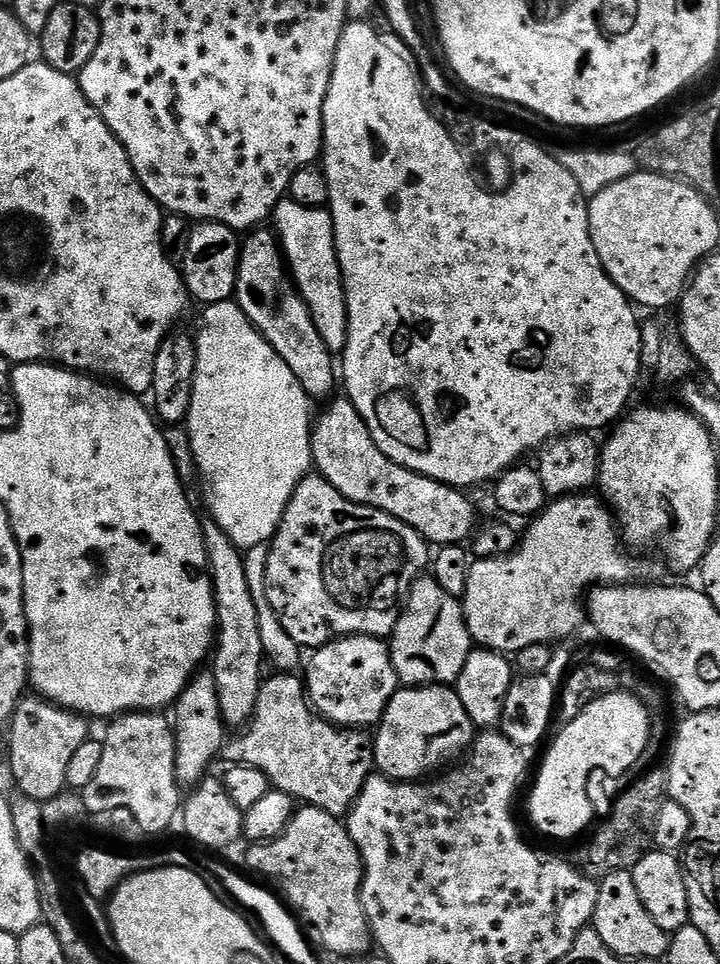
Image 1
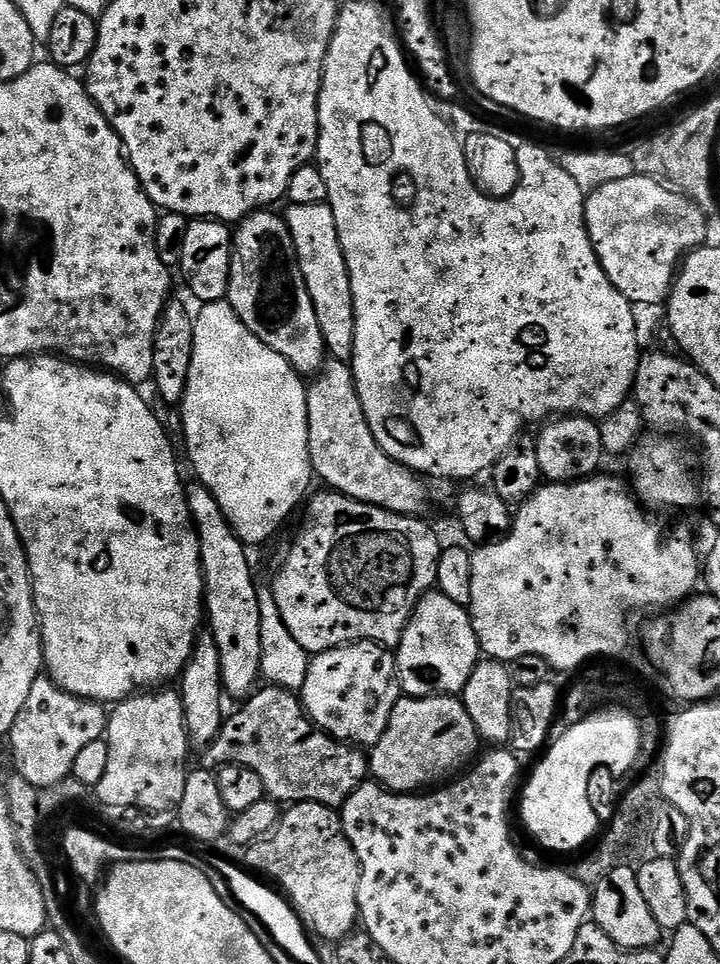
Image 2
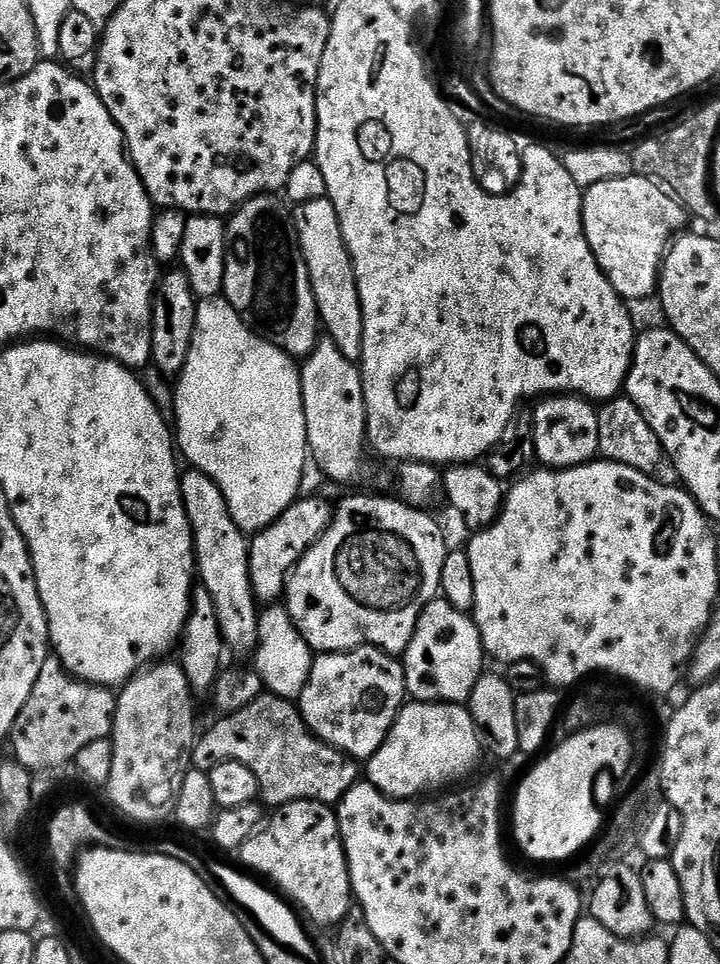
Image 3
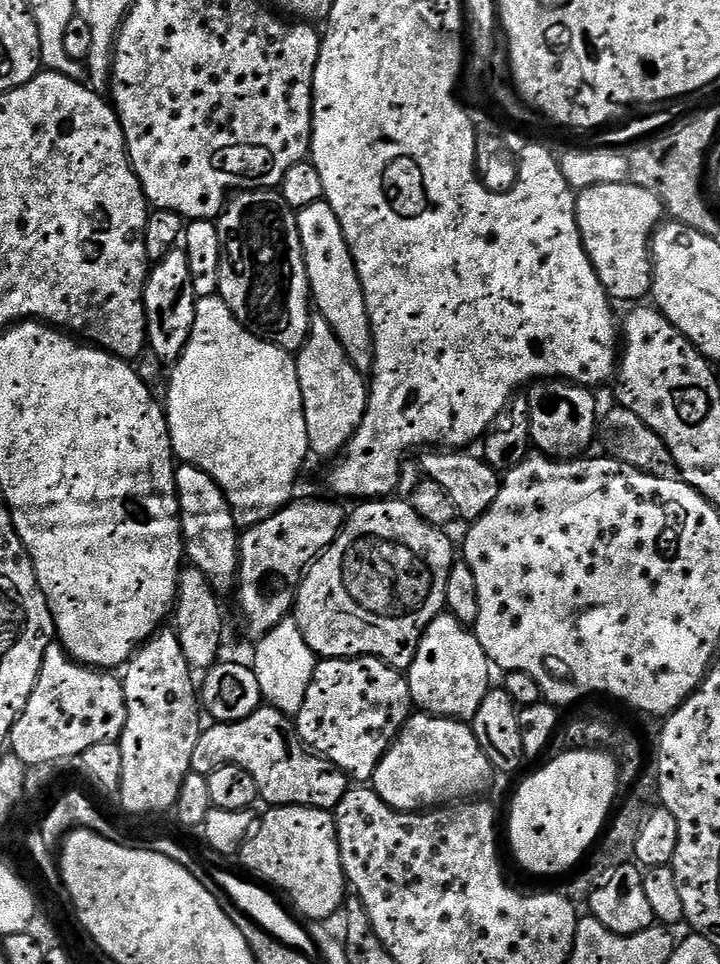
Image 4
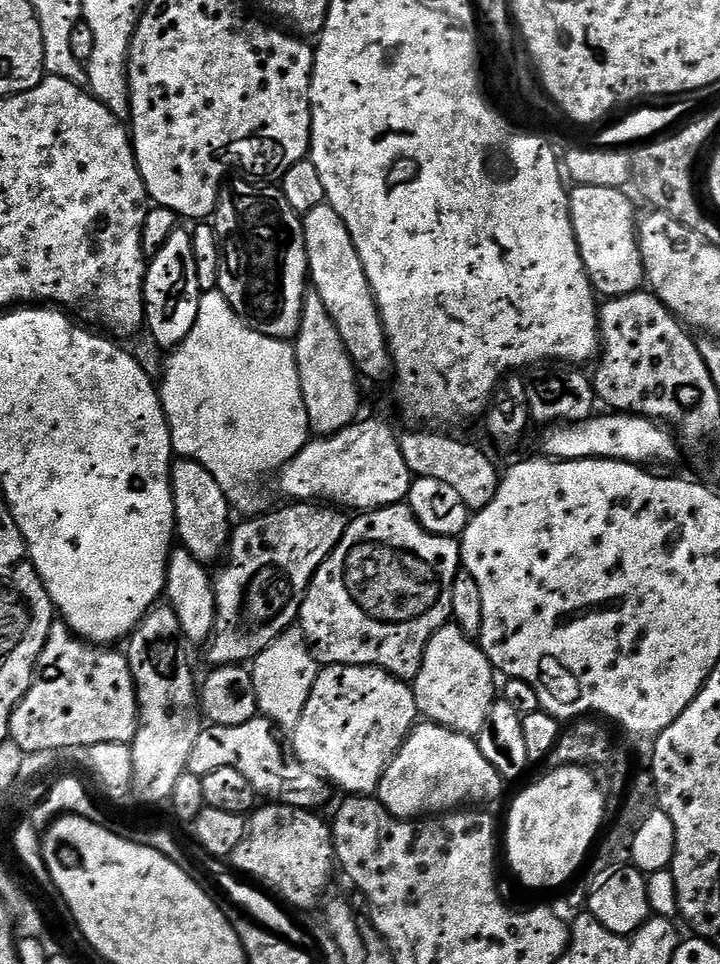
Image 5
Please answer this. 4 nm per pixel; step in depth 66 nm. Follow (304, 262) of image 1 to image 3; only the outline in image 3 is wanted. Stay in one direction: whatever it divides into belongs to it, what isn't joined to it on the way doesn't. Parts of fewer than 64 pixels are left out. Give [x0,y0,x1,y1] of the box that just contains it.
[294,198,364,362]

